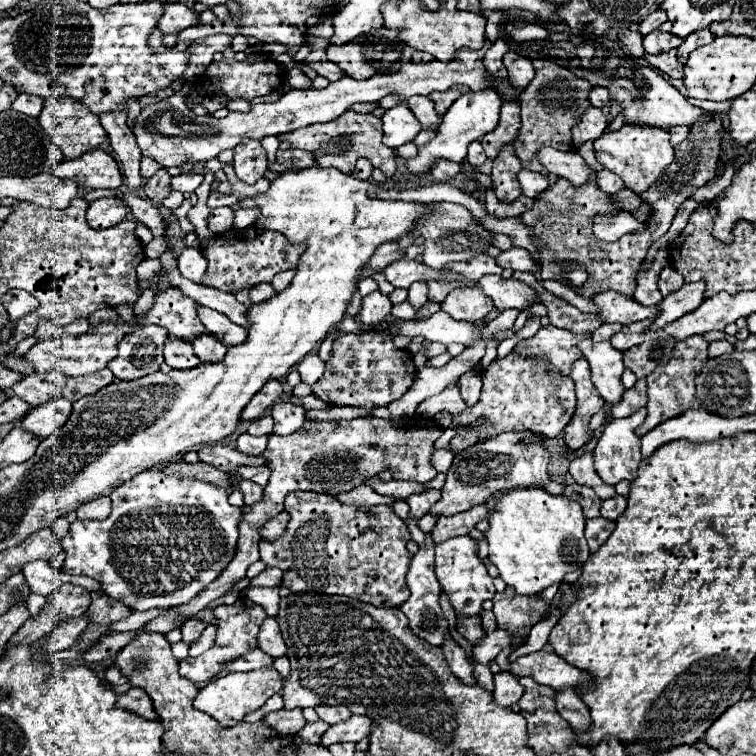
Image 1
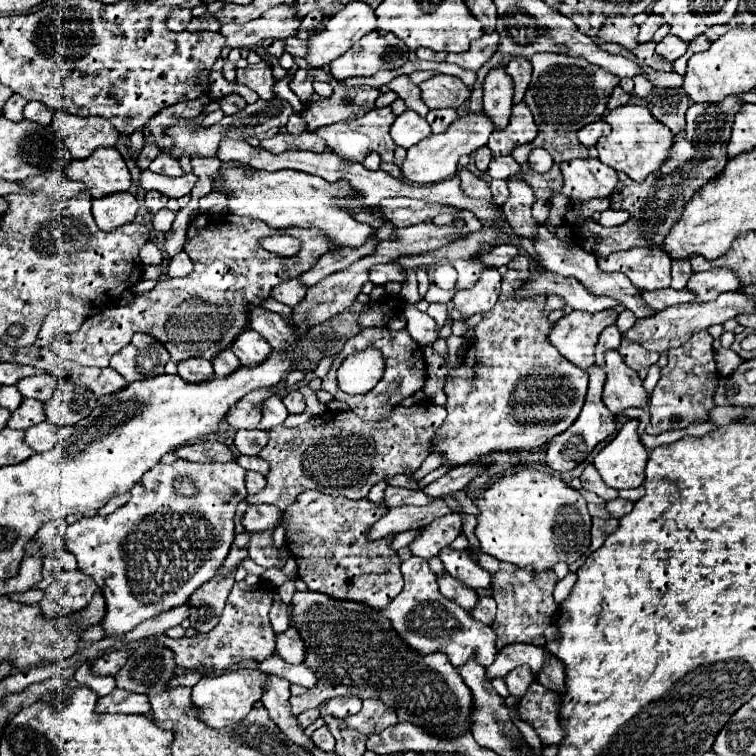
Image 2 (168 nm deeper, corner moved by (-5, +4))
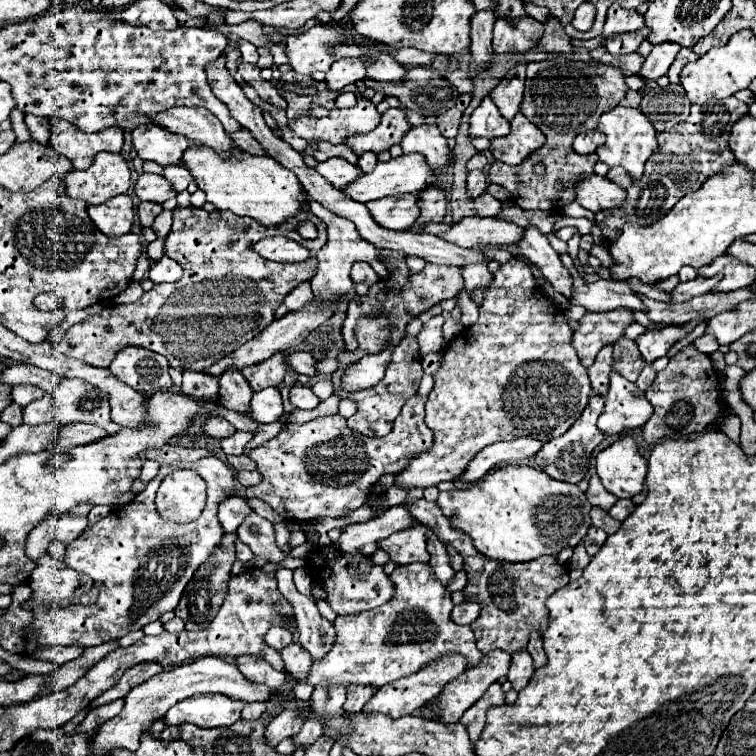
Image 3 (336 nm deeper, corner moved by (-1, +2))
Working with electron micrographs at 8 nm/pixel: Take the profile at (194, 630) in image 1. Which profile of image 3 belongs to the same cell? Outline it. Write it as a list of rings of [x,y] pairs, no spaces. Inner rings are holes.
[[[224,534],[220,546],[214,550],[214,554],[208,558],[208,562],[204,562],[200,566],[200,570],[196,570],[192,582],[188,584],[188,588],[184,590],[180,604],[176,606],[176,616],[182,618],[186,622],[186,630],[204,630],[214,616],[218,614],[224,598],[226,598],[226,590],[228,590],[228,580],[230,580],[230,568],[236,560],[236,552],[234,552],[234,540],[236,534]]]

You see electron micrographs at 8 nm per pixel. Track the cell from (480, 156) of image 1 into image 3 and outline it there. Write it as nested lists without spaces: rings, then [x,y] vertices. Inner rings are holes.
[[[472,170],[472,172],[468,172],[468,194],[472,196],[472,198],[476,198],[476,196],[480,196],[484,190],[486,190],[486,176],[484,176],[484,172],[482,170]]]

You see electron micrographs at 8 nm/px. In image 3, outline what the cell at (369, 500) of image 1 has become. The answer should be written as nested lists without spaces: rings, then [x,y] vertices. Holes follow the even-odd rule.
[[[424,498],[408,504],[412,516],[432,528],[432,532],[444,542],[446,546],[454,546],[456,552],[464,558],[464,570],[468,572],[468,586],[464,588],[466,600],[474,600],[482,606],[482,612],[476,622],[472,622],[472,630],[482,654],[488,654],[496,648],[506,652],[518,652],[528,646],[528,638],[532,632],[544,632],[548,626],[548,608],[546,600],[562,586],[570,582],[568,568],[556,562],[556,556],[540,556],[532,562],[512,564],[504,560],[490,560],[482,556],[474,544],[470,542],[468,534],[456,530],[448,518],[442,514],[436,502],[428,502]]]

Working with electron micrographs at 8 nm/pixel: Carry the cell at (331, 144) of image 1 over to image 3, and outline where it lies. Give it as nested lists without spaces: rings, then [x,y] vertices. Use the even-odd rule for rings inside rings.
[[[390,108],[382,114],[382,120],[374,130],[370,130],[366,134],[348,136],[348,140],[344,140],[344,144],[350,146],[356,156],[362,156],[364,152],[380,154],[384,150],[390,150],[390,146],[400,144],[400,140],[408,128],[410,128],[410,124],[406,122],[404,112],[400,108]]]

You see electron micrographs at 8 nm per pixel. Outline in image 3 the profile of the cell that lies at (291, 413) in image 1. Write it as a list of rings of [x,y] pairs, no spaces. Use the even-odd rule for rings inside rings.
[[[292,386],[292,390],[290,390],[290,404],[292,406],[310,410],[310,408],[316,408],[318,402],[320,400],[314,396],[314,392],[310,388],[306,388],[306,386]]]

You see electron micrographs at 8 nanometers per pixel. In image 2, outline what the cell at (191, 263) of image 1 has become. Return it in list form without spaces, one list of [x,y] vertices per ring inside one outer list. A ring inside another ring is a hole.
[[[180,252],[174,258],[170,258],[164,268],[164,274],[168,274],[170,278],[182,278],[188,276],[190,272],[192,272],[192,260],[188,260],[186,252]]]

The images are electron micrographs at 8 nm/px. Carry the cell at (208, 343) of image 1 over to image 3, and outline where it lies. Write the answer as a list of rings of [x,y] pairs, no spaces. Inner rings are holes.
[[[224,370],[220,378],[220,404],[224,404],[230,410],[250,414],[250,398],[252,388],[248,386],[246,378],[236,370]]]

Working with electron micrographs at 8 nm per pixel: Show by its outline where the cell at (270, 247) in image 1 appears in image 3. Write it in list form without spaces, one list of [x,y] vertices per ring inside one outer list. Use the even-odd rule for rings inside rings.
[[[176,208],[174,224],[164,250],[167,256],[184,267],[184,276],[174,284],[156,284],[132,304],[110,306],[104,308],[102,314],[88,316],[84,322],[68,328],[62,340],[54,344],[54,350],[90,366],[108,368],[116,352],[124,346],[144,346],[166,356],[170,366],[176,370],[184,370],[184,366],[192,366],[192,370],[206,370],[216,364],[216,360],[238,350],[244,342],[262,332],[270,320],[274,320],[274,312],[278,304],[282,304],[284,296],[300,282],[306,282],[316,274],[316,252],[324,246],[324,242],[324,222],[320,222],[320,218],[316,218],[310,210],[296,214],[280,226],[268,228],[260,226],[252,218],[220,210],[208,214],[204,208]],[[304,220],[310,220],[318,228],[318,236],[314,240],[306,240],[298,234],[298,222]],[[272,234],[282,234],[300,242],[312,252],[312,256],[300,264],[278,264],[262,258],[252,250],[252,244]],[[200,282],[220,282],[220,286],[224,286],[224,294],[232,294],[236,314],[232,314],[232,318],[220,318],[220,322],[160,322],[160,306],[164,306],[164,302],[168,302],[180,286],[200,286]],[[180,338],[192,338],[192,342],[180,342]]]

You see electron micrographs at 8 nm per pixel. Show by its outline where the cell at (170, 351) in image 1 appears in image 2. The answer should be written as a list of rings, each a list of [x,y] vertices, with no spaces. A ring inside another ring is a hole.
[[[196,358],[196,360],[184,360],[178,364],[178,374],[188,380],[190,384],[198,384],[198,382],[206,382],[210,378],[214,378],[212,372],[212,364],[208,360]]]

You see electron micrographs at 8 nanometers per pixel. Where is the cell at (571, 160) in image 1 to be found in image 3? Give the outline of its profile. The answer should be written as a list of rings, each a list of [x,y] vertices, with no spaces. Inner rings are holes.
[[[592,174],[588,178],[582,178],[576,184],[576,202],[592,212],[618,208],[622,206],[624,198],[626,198],[626,192],[614,182],[610,182],[606,176]]]

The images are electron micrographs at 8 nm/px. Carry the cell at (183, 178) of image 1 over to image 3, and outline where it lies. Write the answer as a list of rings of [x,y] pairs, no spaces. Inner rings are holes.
[[[140,174],[134,192],[140,200],[158,202],[158,204],[164,204],[166,200],[178,196],[178,192],[170,186],[170,182],[158,174]]]

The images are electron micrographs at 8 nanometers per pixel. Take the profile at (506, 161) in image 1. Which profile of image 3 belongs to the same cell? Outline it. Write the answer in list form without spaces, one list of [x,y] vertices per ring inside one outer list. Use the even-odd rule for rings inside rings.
[[[528,224],[524,228],[524,236],[518,242],[520,252],[542,270],[544,278],[566,298],[570,298],[572,292],[572,276],[568,270],[562,266],[558,252],[548,244],[548,238],[534,226]]]

